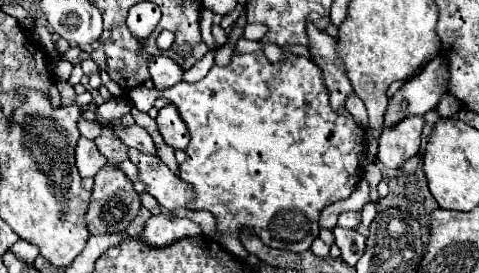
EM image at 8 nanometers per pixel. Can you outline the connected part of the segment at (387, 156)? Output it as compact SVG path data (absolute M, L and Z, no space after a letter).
M408 116L396 126L384 126L380 136L378 160L386 168L400 168L420 150L424 116Z

